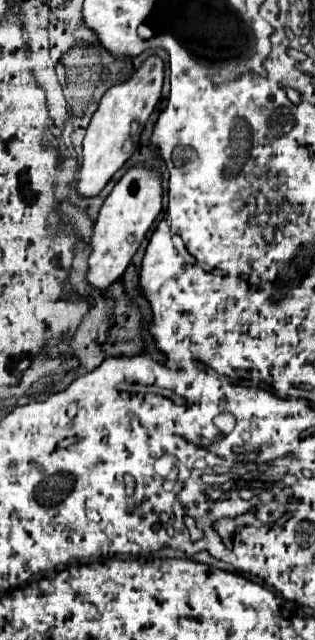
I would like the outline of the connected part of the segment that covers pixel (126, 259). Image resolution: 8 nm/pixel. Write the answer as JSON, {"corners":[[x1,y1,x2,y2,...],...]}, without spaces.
{"corners":[[136,166,128,170,120,182,114,186,112,194,104,200,104,206,98,214,92,234,92,252,88,256,88,272,86,282,98,290,108,290,114,282,118,282,128,268,132,256,140,248,146,232,154,224,156,216,162,210,162,186,160,176,154,170]]}

